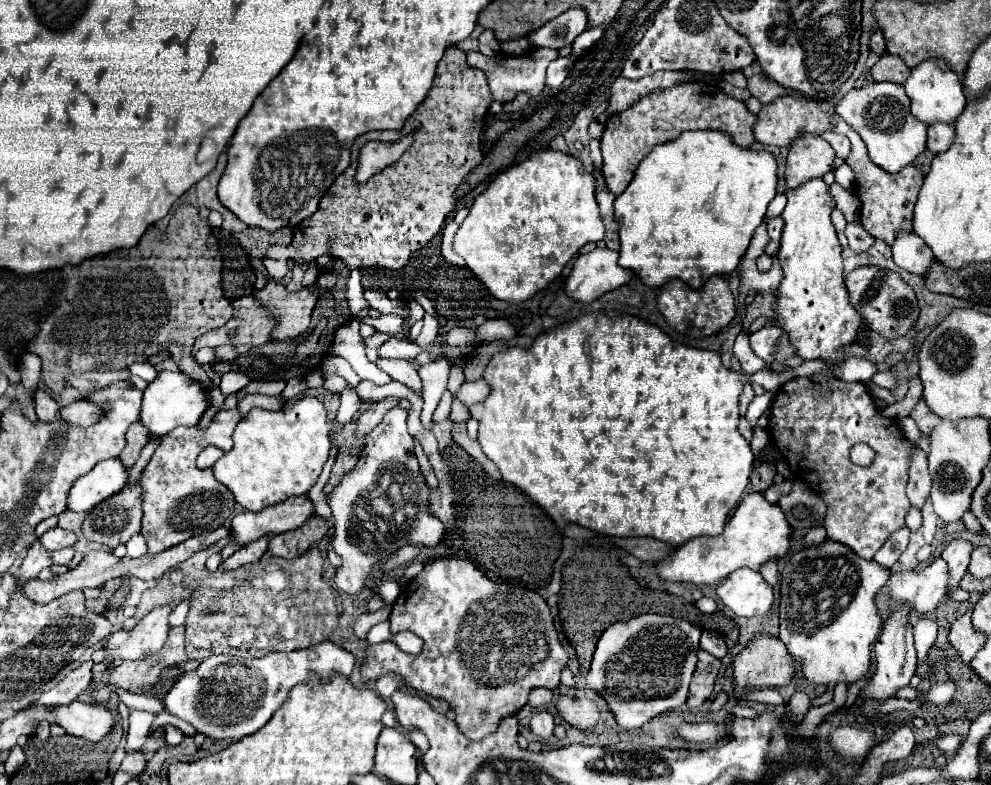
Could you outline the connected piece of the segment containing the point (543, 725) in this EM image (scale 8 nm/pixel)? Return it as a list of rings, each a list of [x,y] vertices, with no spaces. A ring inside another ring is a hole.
[[[534,712],[532,720],[530,720],[530,730],[536,736],[550,738],[552,730],[554,730],[554,718],[552,718],[552,714],[548,714],[548,712]]]

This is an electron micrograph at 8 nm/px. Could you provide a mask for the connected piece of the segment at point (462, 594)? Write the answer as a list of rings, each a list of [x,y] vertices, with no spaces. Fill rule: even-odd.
[[[440,558],[426,564],[424,570],[402,588],[388,620],[392,634],[410,630],[424,640],[424,648],[418,656],[412,656],[402,652],[392,640],[368,646],[360,666],[362,678],[376,682],[384,674],[398,674],[406,686],[448,702],[454,712],[454,722],[468,740],[482,740],[496,732],[506,716],[518,714],[528,702],[532,688],[558,688],[560,672],[568,664],[568,652],[558,640],[546,600],[534,590],[488,580],[470,560]]]

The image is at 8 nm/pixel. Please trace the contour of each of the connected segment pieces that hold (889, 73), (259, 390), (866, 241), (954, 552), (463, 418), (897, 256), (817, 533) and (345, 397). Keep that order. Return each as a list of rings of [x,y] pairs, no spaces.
[[[884,54],[872,68],[872,76],[876,82],[896,82],[904,84],[906,78],[910,76],[910,68],[904,64],[900,56],[894,54]]]
[[[285,380],[279,381],[252,381],[252,384],[248,384],[244,388],[244,396],[248,394],[262,394],[268,396],[278,396],[282,394],[286,387],[287,382]]]
[[[858,222],[848,224],[846,230],[844,230],[844,234],[848,238],[848,246],[854,252],[864,252],[864,250],[868,250],[874,244],[874,236],[870,236]]]
[[[954,540],[942,552],[942,560],[948,564],[948,572],[950,572],[946,594],[960,588],[960,580],[966,574],[966,568],[968,568],[968,562],[970,562],[970,552],[972,552],[972,544],[968,544],[964,540]]]
[[[452,394],[452,396],[454,396],[454,404],[452,404],[452,412],[450,412],[450,422],[452,422],[452,424],[468,422],[468,418],[470,418],[468,408],[466,408],[464,404],[460,404],[460,400],[456,398],[456,394]]]
[[[898,232],[898,238],[892,244],[892,260],[900,268],[926,278],[930,272],[932,250],[926,248],[926,244],[918,240],[914,232]]]
[[[816,526],[816,528],[810,528],[810,532],[806,534],[804,542],[806,546],[814,546],[814,544],[822,544],[826,540],[826,530],[824,526]]]
[[[344,388],[344,392],[340,394],[340,410],[338,410],[338,416],[332,422],[333,429],[330,432],[331,443],[335,443],[334,435],[338,430],[338,426],[348,424],[352,418],[358,416],[358,408],[360,408],[360,396],[356,394],[356,390],[354,388]]]

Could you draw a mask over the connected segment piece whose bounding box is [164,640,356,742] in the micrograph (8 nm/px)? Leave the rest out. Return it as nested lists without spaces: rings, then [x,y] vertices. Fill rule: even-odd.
[[[330,640],[294,652],[270,652],[258,660],[210,656],[200,664],[198,670],[186,672],[176,680],[164,702],[170,714],[190,722],[200,734],[220,742],[240,740],[260,730],[284,704],[290,688],[308,682],[312,672],[320,682],[328,682],[336,674],[350,676],[354,668],[356,658]]]

